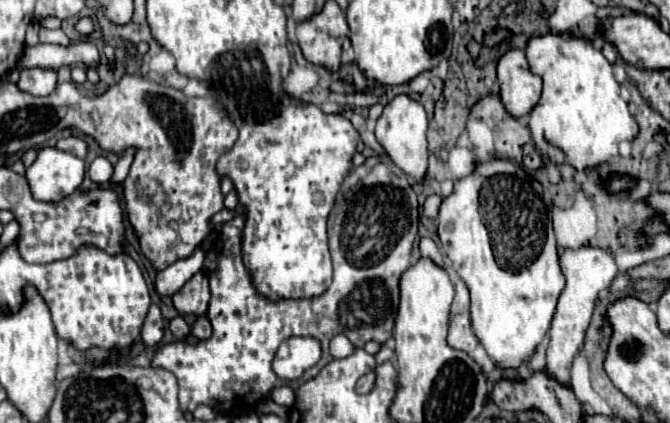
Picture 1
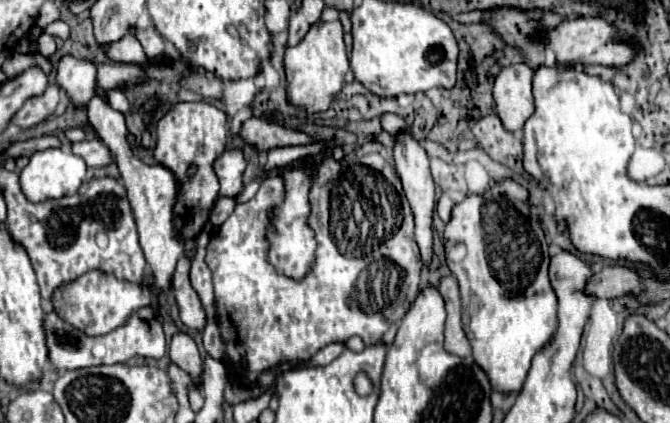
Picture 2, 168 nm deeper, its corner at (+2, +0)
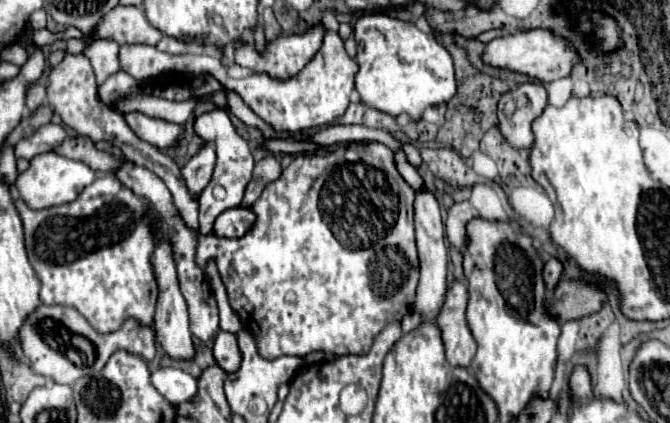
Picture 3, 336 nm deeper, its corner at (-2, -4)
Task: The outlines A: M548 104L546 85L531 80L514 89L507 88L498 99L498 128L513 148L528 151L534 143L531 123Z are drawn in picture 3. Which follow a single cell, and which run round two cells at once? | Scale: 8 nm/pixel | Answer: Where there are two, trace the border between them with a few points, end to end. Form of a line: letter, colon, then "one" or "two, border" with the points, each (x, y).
A: one

